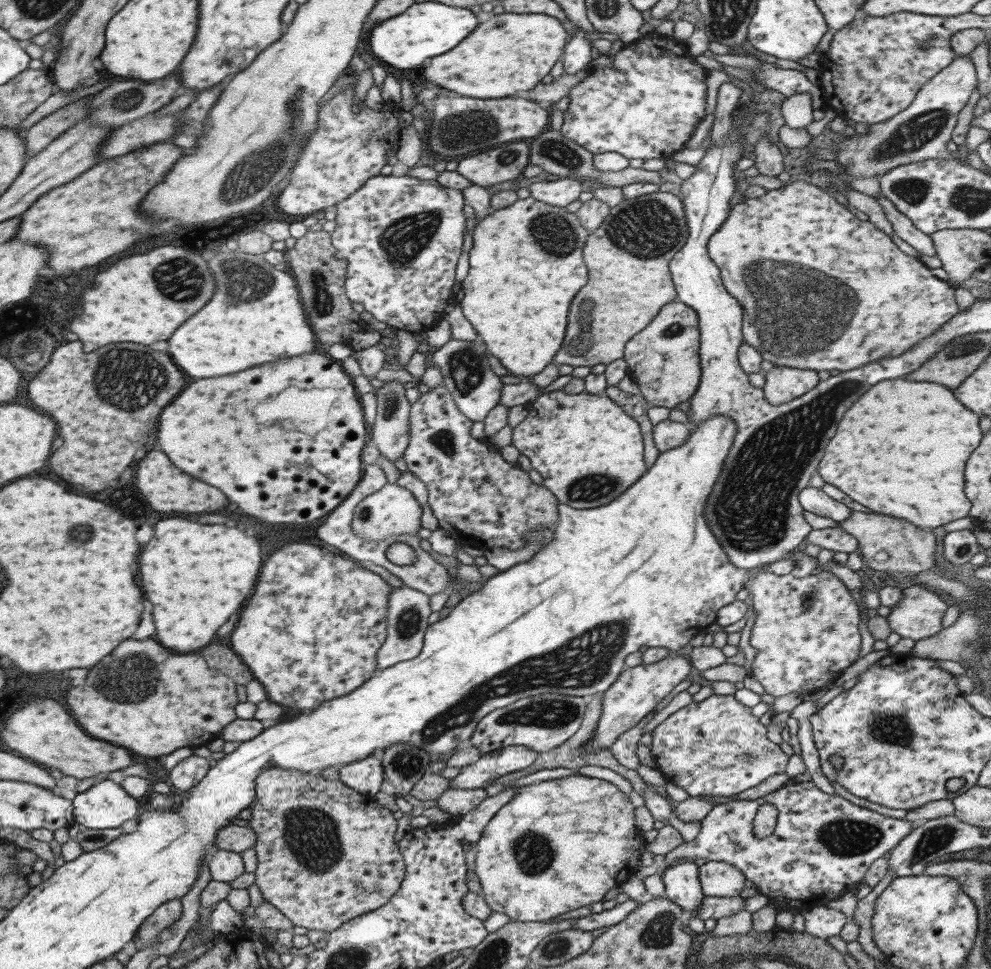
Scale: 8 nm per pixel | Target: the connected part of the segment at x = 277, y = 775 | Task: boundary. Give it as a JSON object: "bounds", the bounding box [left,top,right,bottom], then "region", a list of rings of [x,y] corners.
{"bounds":[247,766,404,933],"region":[[[272,766],[269,770],[262,772],[259,776],[256,776],[254,781],[256,798],[247,808],[251,811],[251,818],[247,826],[253,829],[256,836],[255,845],[252,847],[255,851],[255,857],[257,857],[257,869],[254,872],[254,877],[263,901],[273,905],[293,925],[303,926],[307,930],[321,930],[325,933],[339,928],[340,924],[347,922],[347,920],[354,920],[357,916],[373,912],[373,910],[390,901],[391,896],[397,892],[403,881],[404,864],[403,860],[401,860],[398,844],[393,841],[397,821],[393,818],[391,811],[377,804],[373,795],[355,792],[355,790],[345,786],[337,779],[327,781],[317,773],[299,772],[292,768],[279,768],[278,766]]]}

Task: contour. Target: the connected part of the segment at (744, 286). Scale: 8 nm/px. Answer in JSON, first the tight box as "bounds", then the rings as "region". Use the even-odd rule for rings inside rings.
{"bounds":[706,163,957,373],"region":[[[737,163],[734,165],[734,179],[736,180],[736,192],[741,194],[743,197],[743,201],[741,203],[737,203],[730,208],[729,214],[727,218],[724,220],[724,223],[709,237],[707,241],[706,251],[708,257],[713,261],[713,264],[718,268],[720,272],[720,279],[725,287],[725,290],[740,304],[742,308],[742,341],[750,344],[756,351],[760,352],[760,357],[763,361],[770,362],[774,365],[774,367],[788,367],[793,369],[805,369],[809,371],[814,371],[817,373],[818,371],[829,371],[829,372],[843,372],[849,371],[851,368],[859,368],[859,366],[863,366],[863,364],[867,364],[867,362],[873,362],[873,360],[879,360],[879,358],[883,358],[883,356],[899,356],[903,354],[906,350],[915,346],[917,342],[931,336],[936,330],[939,330],[950,318],[953,318],[957,313],[957,304],[955,303],[955,299],[953,298],[954,287],[949,286],[947,282],[937,279],[937,277],[931,275],[929,269],[923,265],[916,257],[911,257],[899,250],[897,246],[891,241],[890,237],[885,235],[881,230],[878,230],[871,222],[863,221],[857,219],[855,215],[853,215],[848,209],[845,209],[844,206],[841,206],[833,196],[826,193],[826,190],[823,187],[819,187],[815,184],[814,181],[794,181],[789,185],[784,185],[778,189],[768,190],[763,196],[759,198],[746,198],[744,196],[743,190],[746,187],[746,182],[742,180],[743,175],[740,174],[740,171],[735,169]],[[817,280],[827,280],[827,282],[823,282],[823,284],[819,284],[819,286],[823,286],[825,290],[819,290],[819,288],[815,288],[815,284],[817,284]]]}

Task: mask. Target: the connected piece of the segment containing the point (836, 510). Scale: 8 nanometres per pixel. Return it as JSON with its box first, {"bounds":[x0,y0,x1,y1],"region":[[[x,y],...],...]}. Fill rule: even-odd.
{"bounds":[797,486,851,523],"region":[[[807,486],[799,492],[797,499],[803,511],[831,518],[837,523],[845,520],[851,512],[847,506],[829,498],[819,488]]]}

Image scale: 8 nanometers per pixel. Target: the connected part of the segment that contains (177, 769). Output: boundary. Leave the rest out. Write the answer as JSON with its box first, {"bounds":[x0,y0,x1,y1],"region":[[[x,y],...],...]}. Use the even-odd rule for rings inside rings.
{"bounds":[168,754,208,792],"region":[[[192,754],[168,770],[168,779],[175,792],[186,791],[205,776],[208,768],[208,759]]]}

